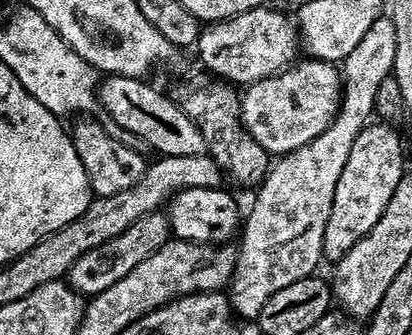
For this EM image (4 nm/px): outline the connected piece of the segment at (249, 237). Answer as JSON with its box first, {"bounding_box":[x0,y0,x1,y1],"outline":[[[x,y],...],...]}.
{"bounding_box":[229,16,396,319],"outline":[[[381,16],[373,22],[369,32],[365,32],[361,44],[343,58],[341,97],[335,119],[309,144],[291,154],[276,157],[270,163],[267,177],[258,183],[256,190],[259,191],[251,202],[251,211],[248,214],[246,211],[241,222],[235,270],[229,283],[231,309],[240,319],[258,319],[261,308],[265,308],[273,292],[281,292],[281,288],[297,284],[297,280],[312,277],[318,271],[315,269],[319,262],[324,261],[325,224],[329,224],[333,192],[337,180],[341,180],[341,168],[345,168],[345,160],[349,160],[353,140],[357,140],[372,117],[381,80],[391,76],[396,49],[393,20],[390,16]]]}

